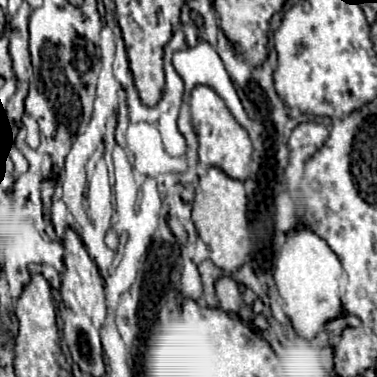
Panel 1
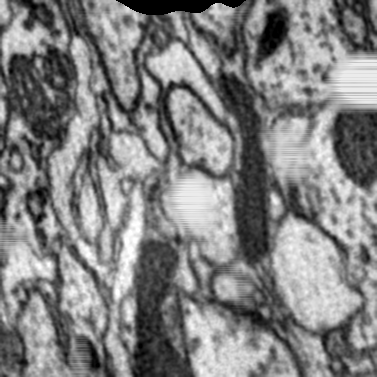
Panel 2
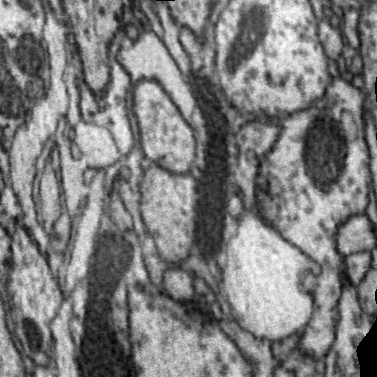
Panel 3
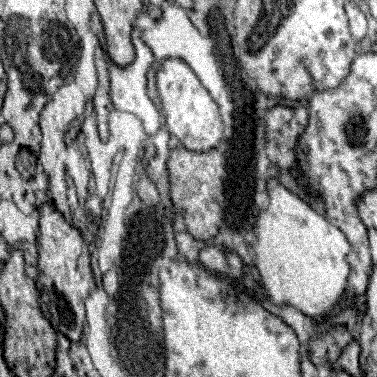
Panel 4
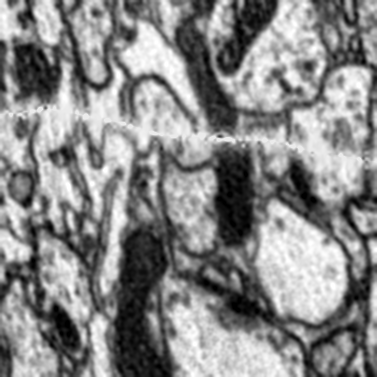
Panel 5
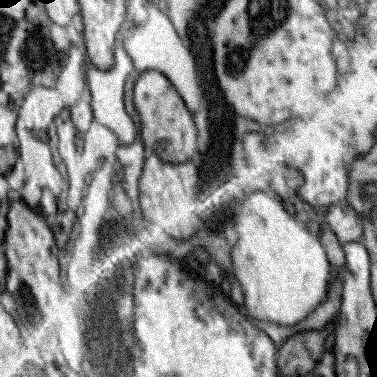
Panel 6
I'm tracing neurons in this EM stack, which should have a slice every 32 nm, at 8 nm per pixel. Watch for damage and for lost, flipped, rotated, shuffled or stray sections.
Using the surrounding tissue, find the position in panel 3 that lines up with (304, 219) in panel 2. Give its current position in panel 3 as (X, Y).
(262, 225)

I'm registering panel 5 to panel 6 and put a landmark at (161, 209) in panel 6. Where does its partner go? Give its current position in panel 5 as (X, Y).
(183, 212)

